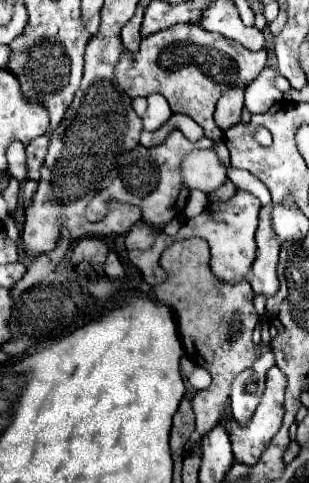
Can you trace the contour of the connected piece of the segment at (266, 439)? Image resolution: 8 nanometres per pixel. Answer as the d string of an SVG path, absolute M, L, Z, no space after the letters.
M274 366L268 370L266 374L266 392L260 400L260 406L256 408L256 414L252 416L250 424L246 428L240 428L238 422L234 418L226 418L224 424L228 428L230 434L230 442L232 442L232 452L234 458L246 466L252 466L258 462L258 458L262 456L262 452L266 450L266 446L270 444L270 440L276 436L276 432L282 426L282 418L284 418L284 390L286 390L286 374Z

